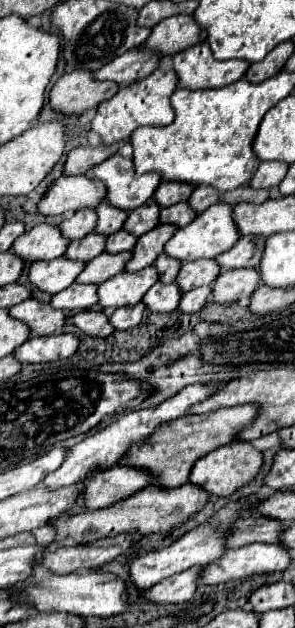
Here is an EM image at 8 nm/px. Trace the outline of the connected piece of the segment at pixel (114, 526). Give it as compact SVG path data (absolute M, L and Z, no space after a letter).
M183 484L179 488L155 488L147 486L147 490L139 490L139 494L131 494L127 502L115 502L115 506L87 510L81 514L61 514L47 522L55 528L55 546L63 544L87 544L99 538L117 536L117 534L151 534L151 532L169 532L171 528L181 526L191 514L199 512L207 504L209 494L193 484Z

